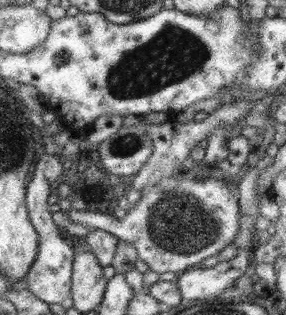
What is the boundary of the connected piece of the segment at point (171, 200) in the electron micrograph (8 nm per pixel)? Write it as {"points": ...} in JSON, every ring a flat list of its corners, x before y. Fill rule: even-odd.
{"points":[[209,167,198,178,187,179,185,170,181,169,174,176,164,178,152,186,134,205,127,208,128,212,122,219,117,219,112,214,89,210,67,209,64,211,67,212,70,222,84,226,88,231,103,230,131,244,136,249,137,257,148,265,148,270,158,275,163,272,173,272,177,276,190,268,199,266,205,258,216,255,227,244,237,241,240,210,238,200,232,195,237,185,234,187,231,177,231,174,221,174,215,167]]}

